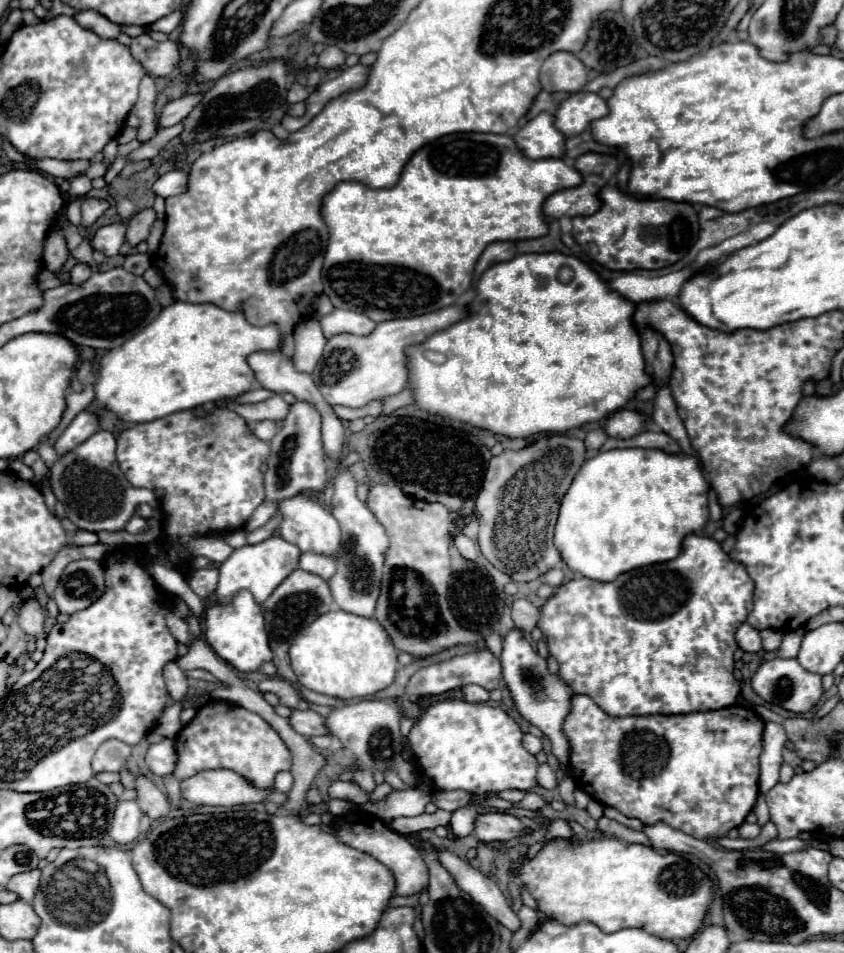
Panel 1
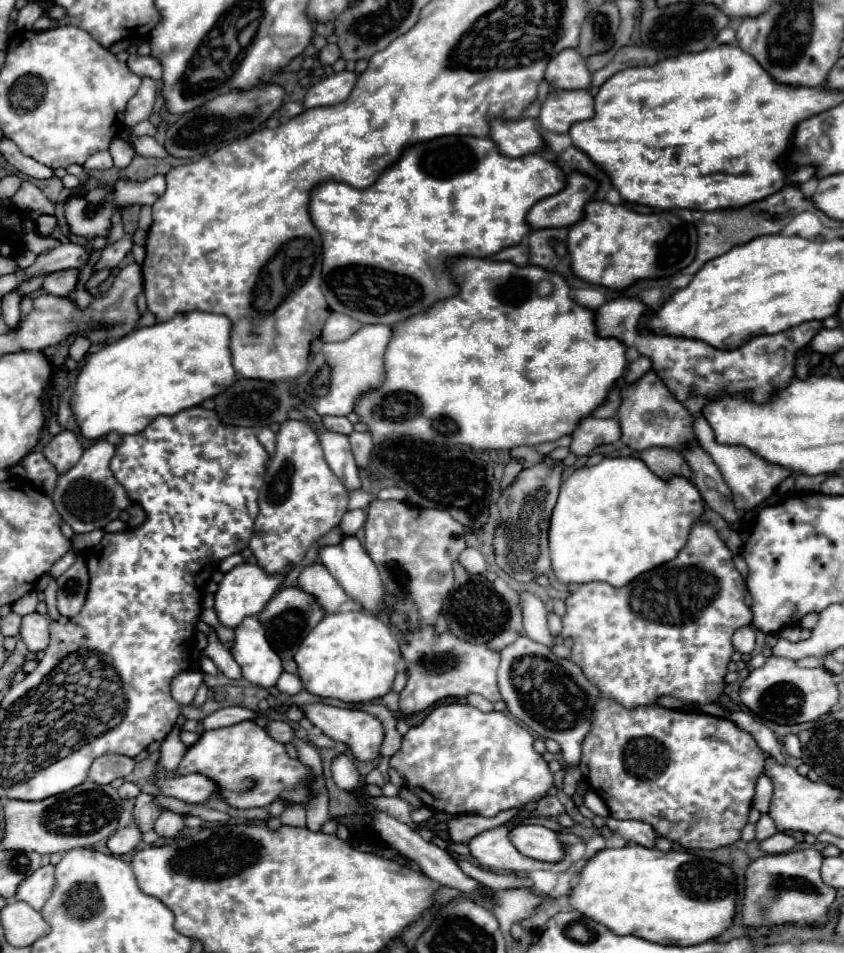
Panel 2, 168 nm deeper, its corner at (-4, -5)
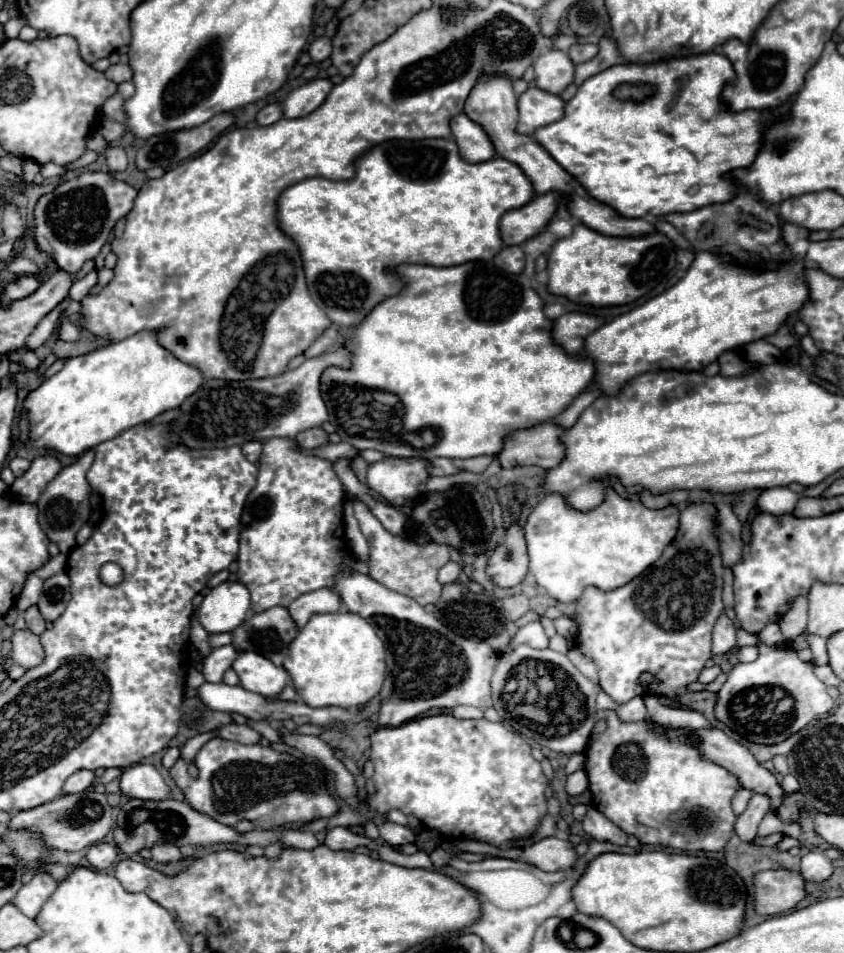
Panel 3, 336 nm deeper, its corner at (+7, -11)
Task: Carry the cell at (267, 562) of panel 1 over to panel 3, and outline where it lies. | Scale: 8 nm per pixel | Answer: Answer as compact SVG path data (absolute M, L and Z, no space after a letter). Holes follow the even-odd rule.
M221 583L209 591L199 607L199 623L207 633L231 633L245 621L251 607L249 591L243 583Z

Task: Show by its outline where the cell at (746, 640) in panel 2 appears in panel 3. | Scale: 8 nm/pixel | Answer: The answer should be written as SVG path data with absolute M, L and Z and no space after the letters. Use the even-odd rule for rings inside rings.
M721 613L715 627L713 627L713 645L711 645L711 653L713 655L723 655L727 651L731 651L735 647L735 627L731 623L731 619Z

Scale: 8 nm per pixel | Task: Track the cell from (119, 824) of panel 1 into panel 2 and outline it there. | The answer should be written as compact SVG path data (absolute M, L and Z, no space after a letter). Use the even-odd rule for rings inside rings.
M130 823L124 829L118 829L110 839L108 839L108 849L112 855L126 855L134 851L134 847L140 843L142 831L136 827L136 823Z

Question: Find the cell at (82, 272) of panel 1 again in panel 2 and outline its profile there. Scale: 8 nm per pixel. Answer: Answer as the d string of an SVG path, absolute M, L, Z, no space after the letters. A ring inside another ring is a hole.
M78 269L56 271L44 279L44 289L46 293L52 295L68 295L70 291L74 291L76 283L78 283Z

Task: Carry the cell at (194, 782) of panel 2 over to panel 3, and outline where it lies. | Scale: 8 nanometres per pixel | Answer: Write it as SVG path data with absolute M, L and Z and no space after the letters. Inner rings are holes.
M137 763L123 769L119 777L121 793L145 801L161 801L169 797L169 787L161 779L159 771L151 763Z

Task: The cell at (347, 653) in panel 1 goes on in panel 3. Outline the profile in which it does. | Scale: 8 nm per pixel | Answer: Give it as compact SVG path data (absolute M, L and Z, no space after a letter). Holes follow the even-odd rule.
M355 613L313 615L289 645L283 667L309 707L357 707L373 699L385 679L385 645L375 629Z

